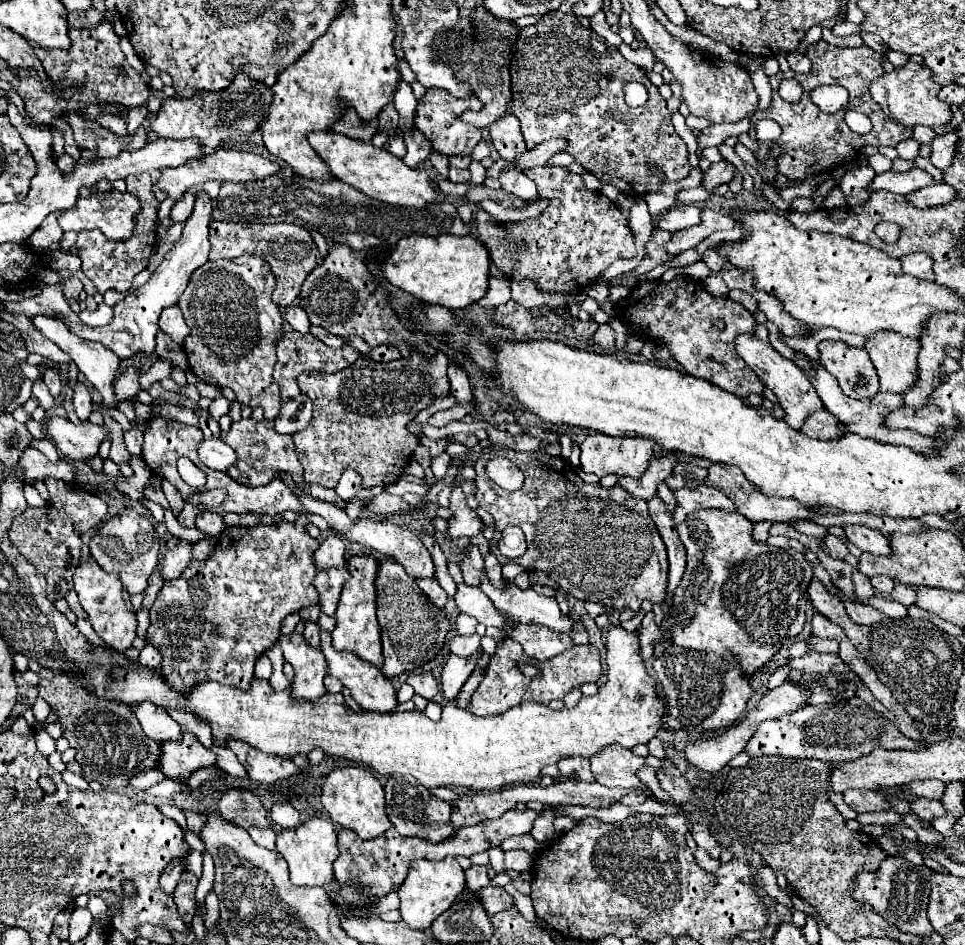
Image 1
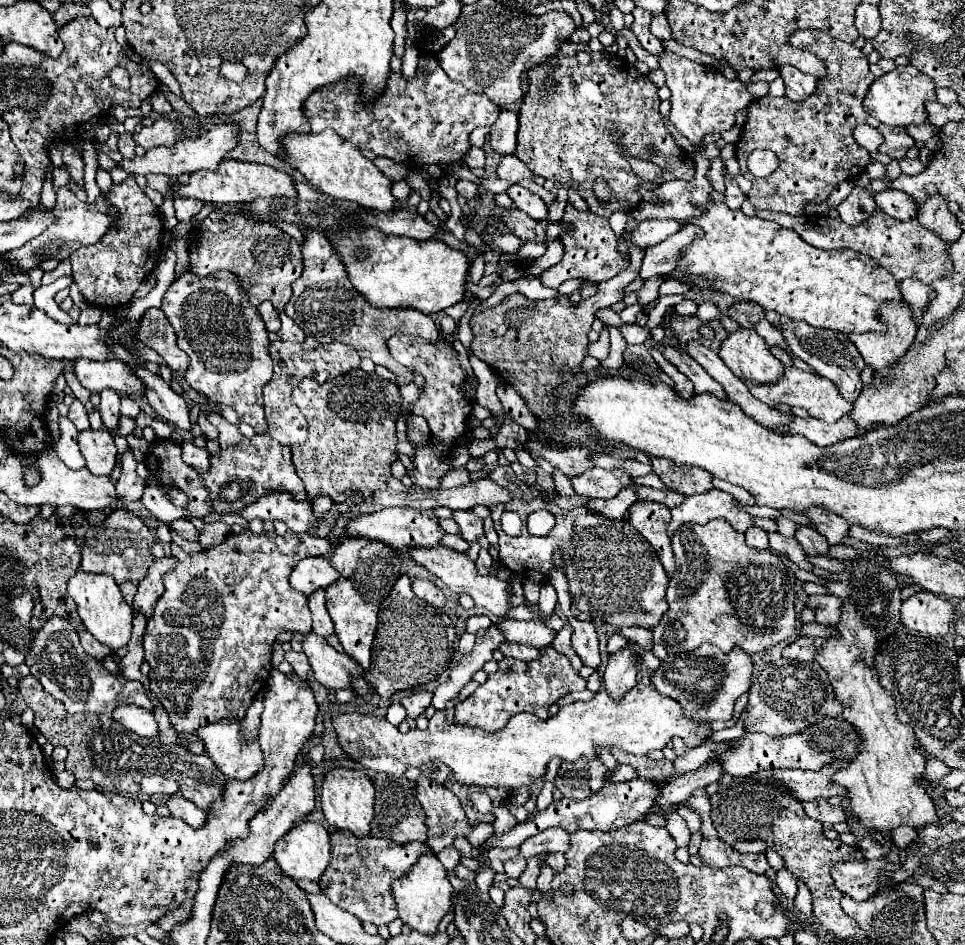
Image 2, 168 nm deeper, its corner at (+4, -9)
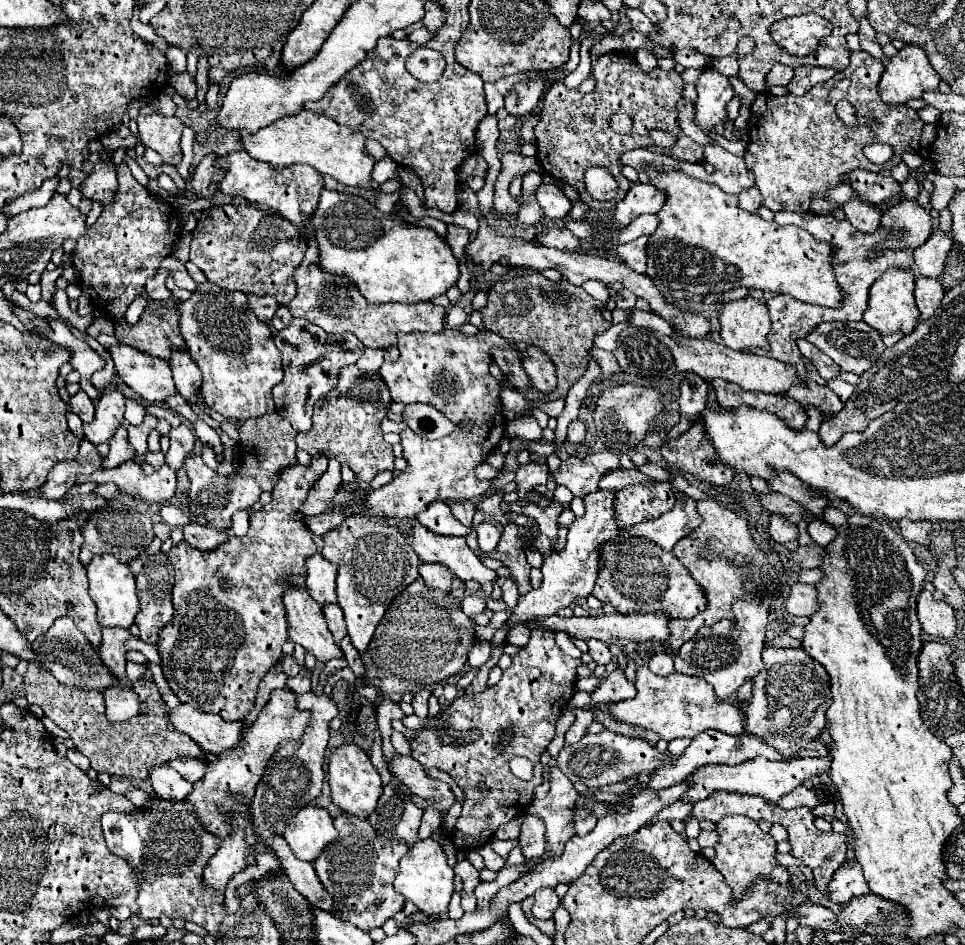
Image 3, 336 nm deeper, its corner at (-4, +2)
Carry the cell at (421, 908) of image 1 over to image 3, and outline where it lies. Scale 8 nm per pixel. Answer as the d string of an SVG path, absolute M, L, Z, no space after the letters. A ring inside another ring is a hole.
M434 839L416 841L416 845L408 847L408 853L400 859L400 871L394 881L394 889L410 899L420 911L428 915L446 915L448 903L454 891L454 871L446 863L446 853Z

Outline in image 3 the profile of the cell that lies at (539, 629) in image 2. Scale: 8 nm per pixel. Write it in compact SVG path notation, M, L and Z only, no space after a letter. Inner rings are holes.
M610 613L610 615L600 615L600 617L570 617L570 619L562 619L558 615L552 617L538 617L534 621L544 623L548 629L552 631L564 631L568 635L574 635L578 639L598 639L606 645L626 645L630 641L648 641L648 639L658 639L658 641L666 641L670 637L670 617L664 617L664 613Z

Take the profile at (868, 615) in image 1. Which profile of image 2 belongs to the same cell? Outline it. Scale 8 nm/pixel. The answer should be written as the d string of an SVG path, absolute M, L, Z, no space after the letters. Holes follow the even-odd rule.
M824 594L824 596L808 596L806 600L808 606L816 608L816 622L820 624L828 624L828 626L836 626L840 622L840 598L832 596L832 594Z

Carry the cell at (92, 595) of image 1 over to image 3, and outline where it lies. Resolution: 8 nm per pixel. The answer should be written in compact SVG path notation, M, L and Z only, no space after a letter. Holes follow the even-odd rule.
M96 555L88 567L88 581L90 581L90 597L98 607L98 623L102 627L122 627L130 629L134 625L134 617L140 609L138 595L136 595L136 579L130 571L128 563L120 563L114 555Z

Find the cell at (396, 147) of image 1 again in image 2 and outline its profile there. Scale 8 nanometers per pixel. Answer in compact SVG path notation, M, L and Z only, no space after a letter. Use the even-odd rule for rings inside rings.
M378 156L376 160L374 160L374 164L390 178L390 180L402 180L402 178L406 178L406 174L408 174L408 168L404 166L404 164L398 164L398 162L394 162L394 160L388 160L386 156L382 158L382 156Z

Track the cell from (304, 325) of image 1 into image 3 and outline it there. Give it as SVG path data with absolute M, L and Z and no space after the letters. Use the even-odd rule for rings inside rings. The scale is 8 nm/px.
M248 293L246 297L248 297L248 305L250 305L252 313L254 313L260 321L270 323L272 317L274 317L274 313L276 313L276 309L278 309L276 301L270 299L270 297L254 297L254 295L250 295L250 293Z

